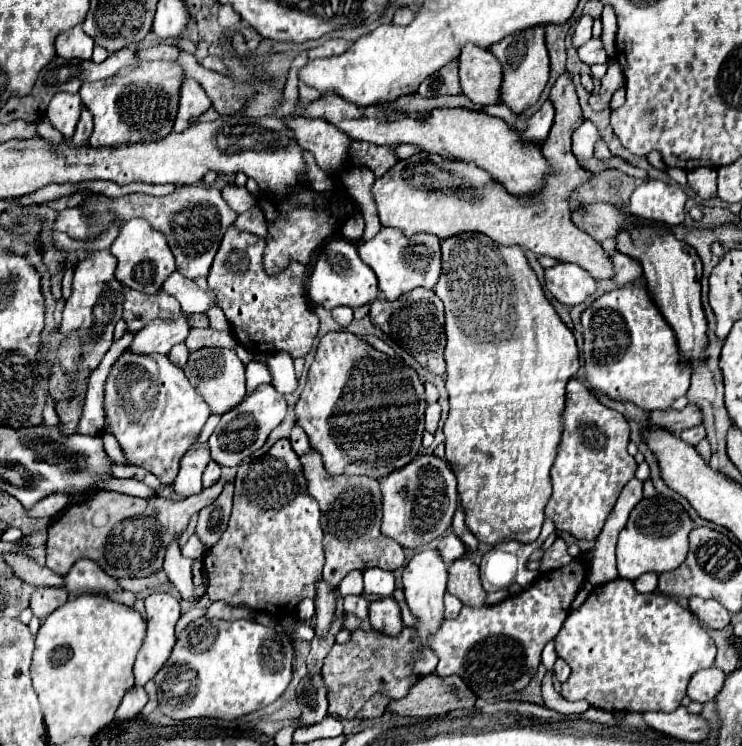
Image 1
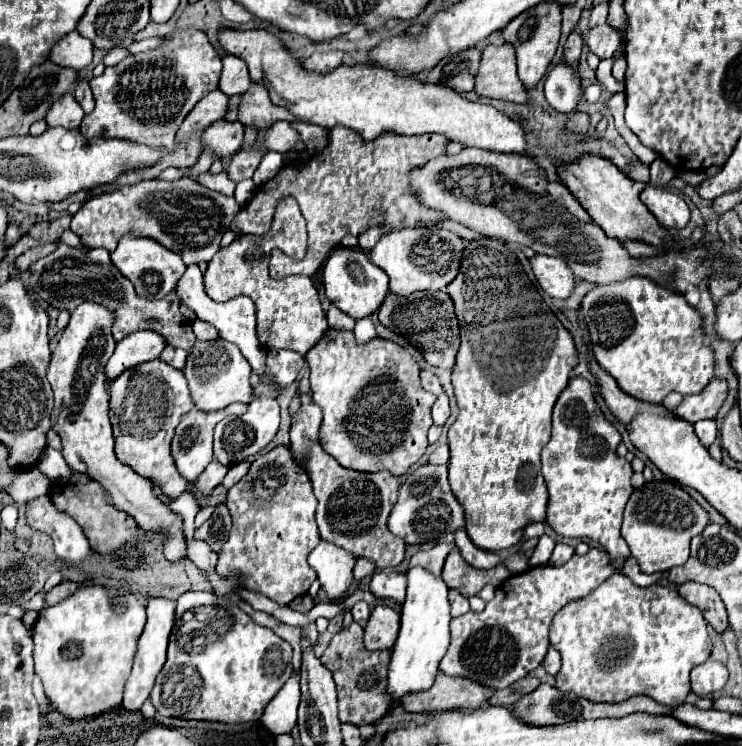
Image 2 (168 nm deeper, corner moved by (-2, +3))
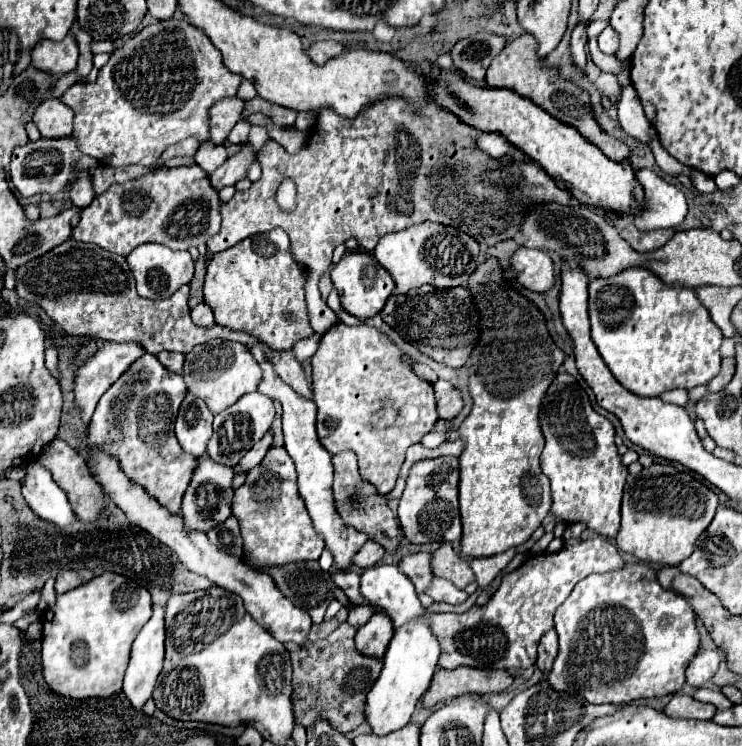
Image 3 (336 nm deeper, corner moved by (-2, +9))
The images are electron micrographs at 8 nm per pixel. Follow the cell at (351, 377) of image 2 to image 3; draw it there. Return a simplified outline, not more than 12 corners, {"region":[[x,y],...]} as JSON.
{"region":[[333,324],[311,366],[321,444],[389,494],[439,418],[387,334]]}

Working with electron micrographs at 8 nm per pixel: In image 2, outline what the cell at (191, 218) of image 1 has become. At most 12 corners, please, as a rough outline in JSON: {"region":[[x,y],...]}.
{"region":[[191,178],[85,202],[71,230],[113,252],[151,238],[209,262],[241,206]]}

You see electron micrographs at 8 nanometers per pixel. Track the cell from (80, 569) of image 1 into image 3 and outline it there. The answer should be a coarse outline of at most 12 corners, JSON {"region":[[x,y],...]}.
{"region":[[39,462],[27,466],[23,498],[37,518],[67,528],[75,512]]}

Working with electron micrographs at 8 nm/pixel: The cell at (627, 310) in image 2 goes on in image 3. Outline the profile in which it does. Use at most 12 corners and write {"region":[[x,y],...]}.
{"region":[[645,268],[589,282],[591,338],[633,394],[717,376],[695,290]]}

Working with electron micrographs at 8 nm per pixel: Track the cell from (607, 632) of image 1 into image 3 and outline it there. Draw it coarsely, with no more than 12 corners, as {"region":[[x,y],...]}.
{"region":[[645,564],[557,608],[547,682],[593,704],[675,694],[697,614]]}

